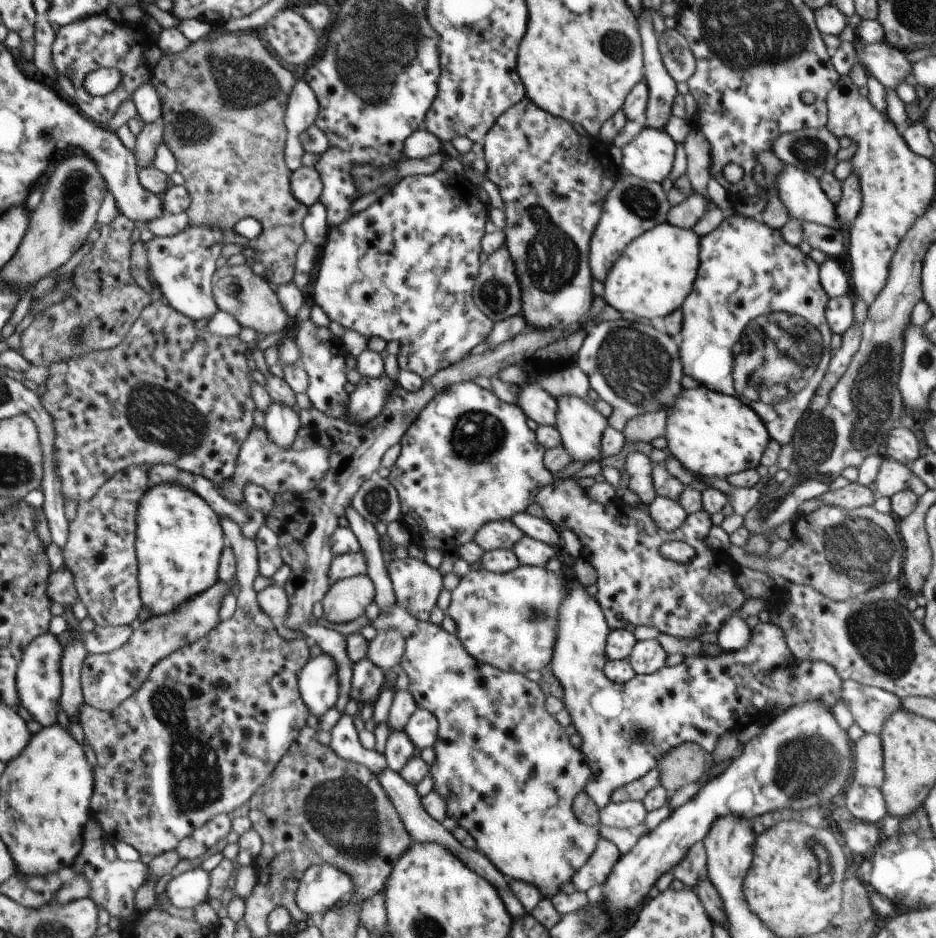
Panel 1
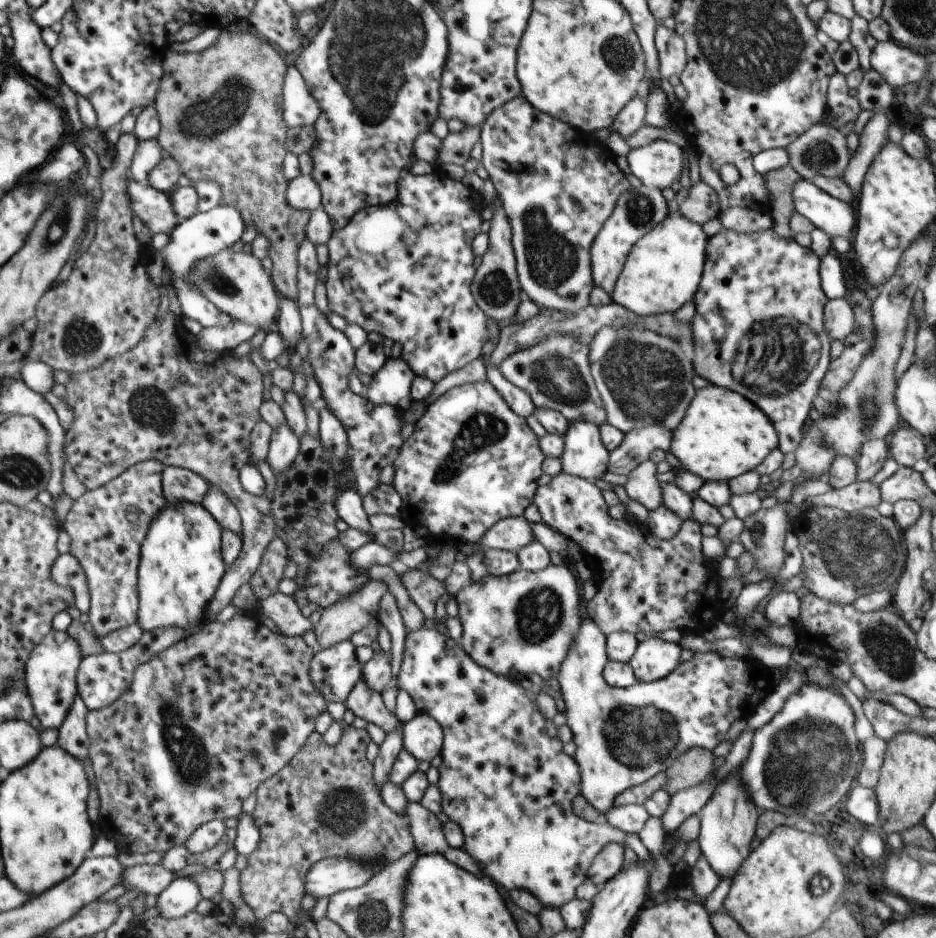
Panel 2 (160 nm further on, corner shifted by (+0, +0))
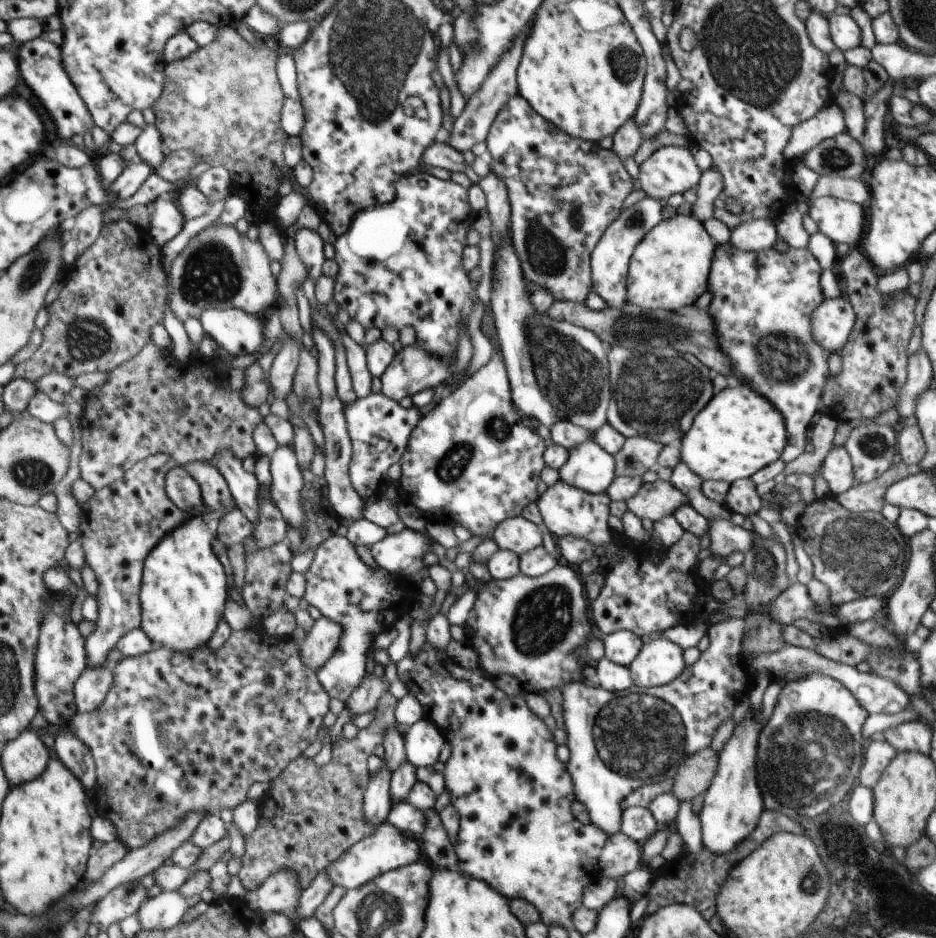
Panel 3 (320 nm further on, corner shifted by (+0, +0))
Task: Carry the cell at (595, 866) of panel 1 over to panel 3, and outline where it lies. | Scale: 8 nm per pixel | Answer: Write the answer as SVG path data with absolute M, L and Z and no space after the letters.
M622 832L608 837L599 856L598 873L611 879L620 878L641 866L641 845Z

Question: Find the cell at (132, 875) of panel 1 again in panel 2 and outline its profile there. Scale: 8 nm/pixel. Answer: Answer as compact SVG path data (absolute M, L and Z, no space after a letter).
M158 863L155 865L136 865L125 868L125 876L121 881L130 890L139 890L144 895L159 894L168 888L168 885L178 878L174 871L167 869L164 865Z

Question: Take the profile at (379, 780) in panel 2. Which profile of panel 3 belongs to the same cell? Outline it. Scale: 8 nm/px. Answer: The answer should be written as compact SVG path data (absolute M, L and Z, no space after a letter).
M383 765L378 774L372 775L363 796L363 815L367 825L377 827L387 820L391 811L389 784L392 771Z

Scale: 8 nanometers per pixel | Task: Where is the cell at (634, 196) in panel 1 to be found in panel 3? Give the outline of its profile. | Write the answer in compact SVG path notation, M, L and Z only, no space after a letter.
M644 197L634 205L621 211L618 218L604 231L591 254L591 279L593 292L598 293L608 307L622 309L628 306L627 276L629 262L640 241L662 220L662 204L658 199Z

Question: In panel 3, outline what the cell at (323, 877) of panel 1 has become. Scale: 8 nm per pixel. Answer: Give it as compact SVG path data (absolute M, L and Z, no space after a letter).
M384 821L375 828L372 834L361 838L326 868L333 886L355 889L389 870L396 870L424 859L416 839L416 837L406 836L390 821Z

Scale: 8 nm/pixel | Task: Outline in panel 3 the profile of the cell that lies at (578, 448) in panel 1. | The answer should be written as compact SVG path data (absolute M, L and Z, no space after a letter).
M592 436L569 450L566 464L559 470L560 480L591 495L606 493L616 477L615 458Z

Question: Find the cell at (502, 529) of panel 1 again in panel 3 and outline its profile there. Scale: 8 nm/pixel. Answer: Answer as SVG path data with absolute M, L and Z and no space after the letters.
M522 515L500 522L492 537L500 549L511 550L518 556L543 544L541 528Z

